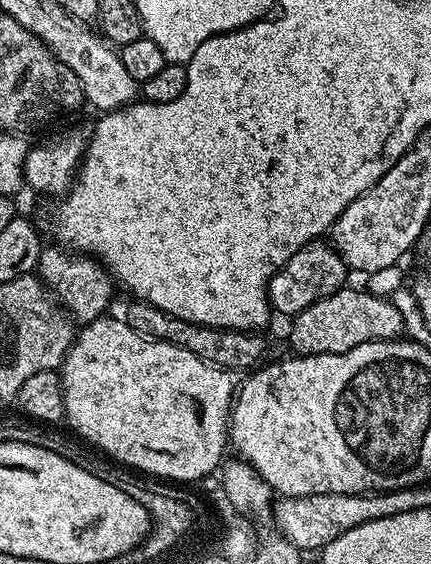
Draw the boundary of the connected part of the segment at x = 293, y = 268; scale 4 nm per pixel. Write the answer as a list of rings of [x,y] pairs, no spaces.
[[[327,240],[308,242],[271,277],[271,283],[267,286],[267,295],[271,301],[272,311],[276,315],[287,314],[294,316],[301,313],[309,304],[317,304],[325,296],[333,296],[333,292],[344,289],[343,282],[349,275],[349,268],[343,262],[343,258],[335,251],[334,245]]]

